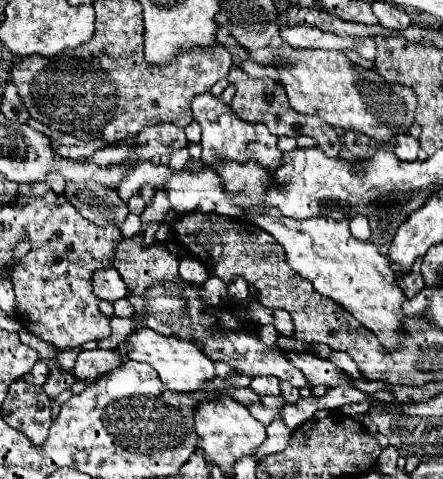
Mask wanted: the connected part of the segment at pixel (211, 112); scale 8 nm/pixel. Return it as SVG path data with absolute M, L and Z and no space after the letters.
M210 92L198 94L192 102L194 120L202 128L202 162L210 164L216 154L220 154L226 160L232 162L258 162L264 168L276 168L282 162L282 152L276 148L276 136L268 132L264 124L248 124L240 120L228 104L220 102L218 96L212 96Z

